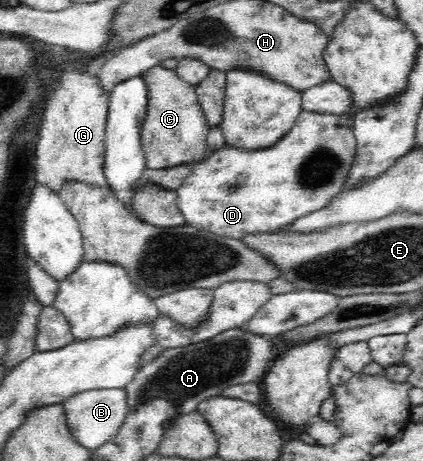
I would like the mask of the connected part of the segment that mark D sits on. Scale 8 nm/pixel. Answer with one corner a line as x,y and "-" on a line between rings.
303,110
299,115
299,119
293,124
293,127
271,147
249,150
226,145
220,150
209,153
203,162
196,163
193,167
193,171
187,175
187,179
179,186
179,189
176,189
178,192
178,208
181,210
183,218
185,218
185,221
187,221
189,226
195,227
196,229
224,237
241,239
252,234
277,232
281,227
293,223
293,220
301,219
303,215
309,215
312,211
325,207
334,195
341,193
343,190
343,185
345,185
347,175
349,175
349,169
351,169
351,165
353,165
353,161
355,161
356,137
353,124
354,121
351,114
320,114

